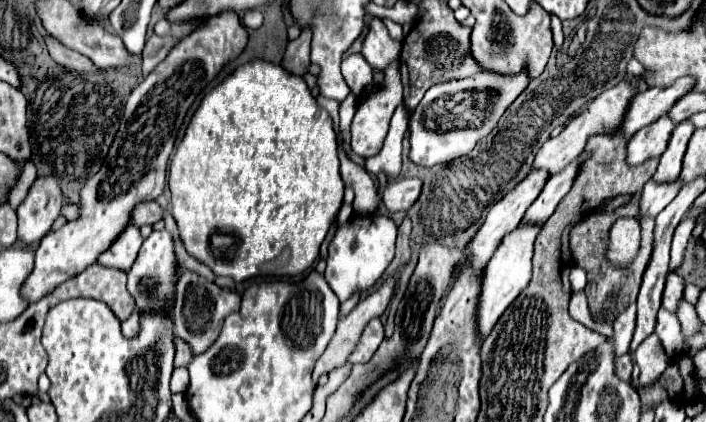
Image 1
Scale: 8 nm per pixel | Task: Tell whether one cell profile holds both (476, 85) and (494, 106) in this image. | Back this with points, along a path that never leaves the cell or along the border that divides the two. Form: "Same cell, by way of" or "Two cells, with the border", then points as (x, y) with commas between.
Same cell, by way of (503, 85), (501, 102)

